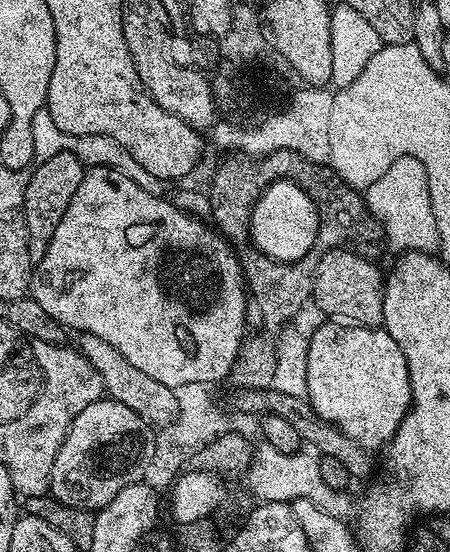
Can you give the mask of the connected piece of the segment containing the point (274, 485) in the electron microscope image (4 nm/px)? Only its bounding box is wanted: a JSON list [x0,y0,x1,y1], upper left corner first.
[246,441,354,519]

